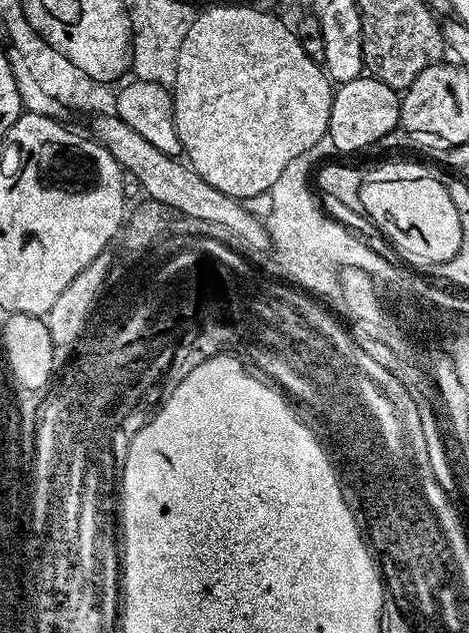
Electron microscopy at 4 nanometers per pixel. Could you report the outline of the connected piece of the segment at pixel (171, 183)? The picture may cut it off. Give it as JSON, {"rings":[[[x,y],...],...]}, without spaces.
{"rings":[[[115,114],[92,116],[90,121],[92,129],[90,132],[94,140],[109,150],[120,169],[133,171],[133,175],[137,175],[142,192],[147,197],[162,198],[162,202],[175,208],[181,217],[202,219],[208,223],[229,227],[229,231],[245,239],[249,247],[268,248],[267,229],[263,226],[266,224],[260,218],[245,211],[240,198],[225,195],[225,191],[217,191],[217,187],[213,187],[213,183],[205,183],[205,179],[201,179],[201,175],[197,175],[190,164],[157,151],[153,143],[148,143],[142,135],[137,135],[137,131],[129,127],[129,123],[125,123]]]}

